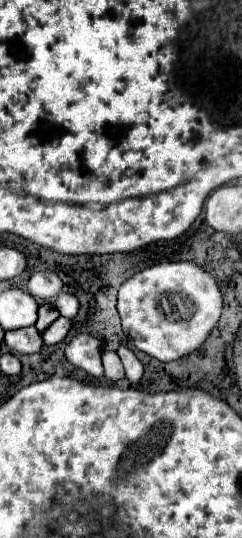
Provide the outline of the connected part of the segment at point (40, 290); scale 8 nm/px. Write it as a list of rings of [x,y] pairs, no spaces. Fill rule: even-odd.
[[[36,272],[28,280],[28,292],[40,300],[54,300],[62,292],[62,280],[54,272]]]

